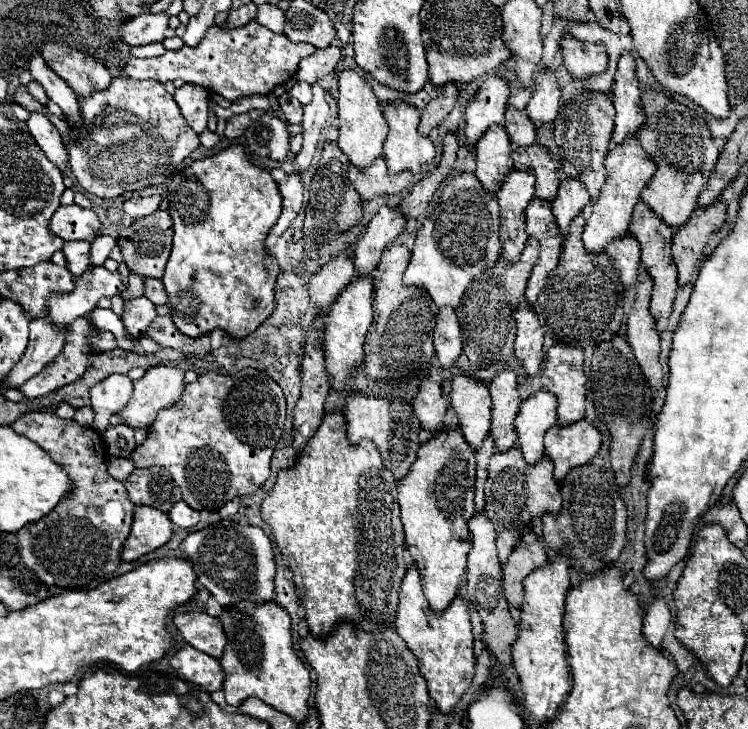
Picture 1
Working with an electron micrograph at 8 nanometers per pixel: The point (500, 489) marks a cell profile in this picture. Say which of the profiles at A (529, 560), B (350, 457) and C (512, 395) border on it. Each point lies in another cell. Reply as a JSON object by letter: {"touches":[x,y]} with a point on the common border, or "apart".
{"A":{"touches":[516,545]},"B":"apart","C":{"touches":[506,449]}}

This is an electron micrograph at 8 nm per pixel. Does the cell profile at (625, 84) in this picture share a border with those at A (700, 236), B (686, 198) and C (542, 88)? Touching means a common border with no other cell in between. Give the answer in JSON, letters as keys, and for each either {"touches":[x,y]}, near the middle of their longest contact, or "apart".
{"A":"apart","B":{"touches":[643,111]},"C":"apart"}

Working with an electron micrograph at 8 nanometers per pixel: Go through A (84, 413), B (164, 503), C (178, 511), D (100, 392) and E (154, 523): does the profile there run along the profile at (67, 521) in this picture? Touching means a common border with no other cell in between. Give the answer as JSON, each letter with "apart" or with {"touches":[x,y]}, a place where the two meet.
{"A":{"touches":[80,424]},"B":{"touches":[128,495]},"C":"apart","D":{"touches":[95,430]},"E":{"touches":[129,533]}}

